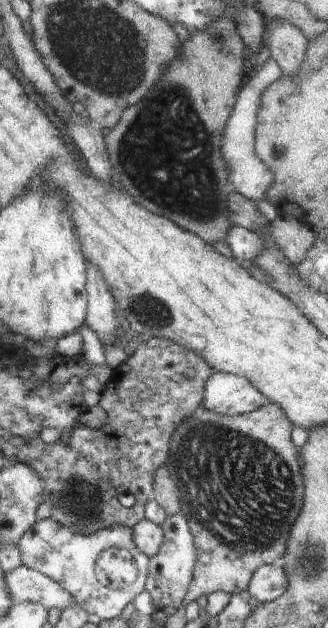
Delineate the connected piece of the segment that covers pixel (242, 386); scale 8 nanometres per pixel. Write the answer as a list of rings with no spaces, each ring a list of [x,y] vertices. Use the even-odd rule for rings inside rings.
[[[216,371],[206,382],[203,407],[220,415],[235,416],[268,404],[247,379]]]

